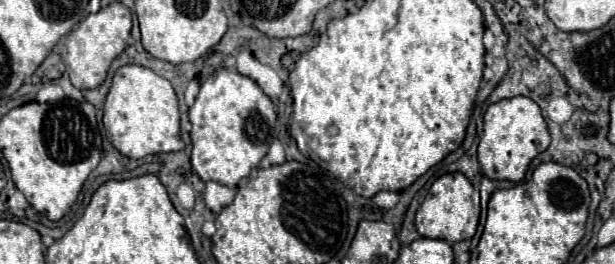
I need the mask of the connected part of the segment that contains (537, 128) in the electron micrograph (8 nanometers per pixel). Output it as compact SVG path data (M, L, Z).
M511 97L487 107L483 117L483 135L479 139L479 165L489 179L521 181L531 161L549 147L547 123L539 105L529 97Z

